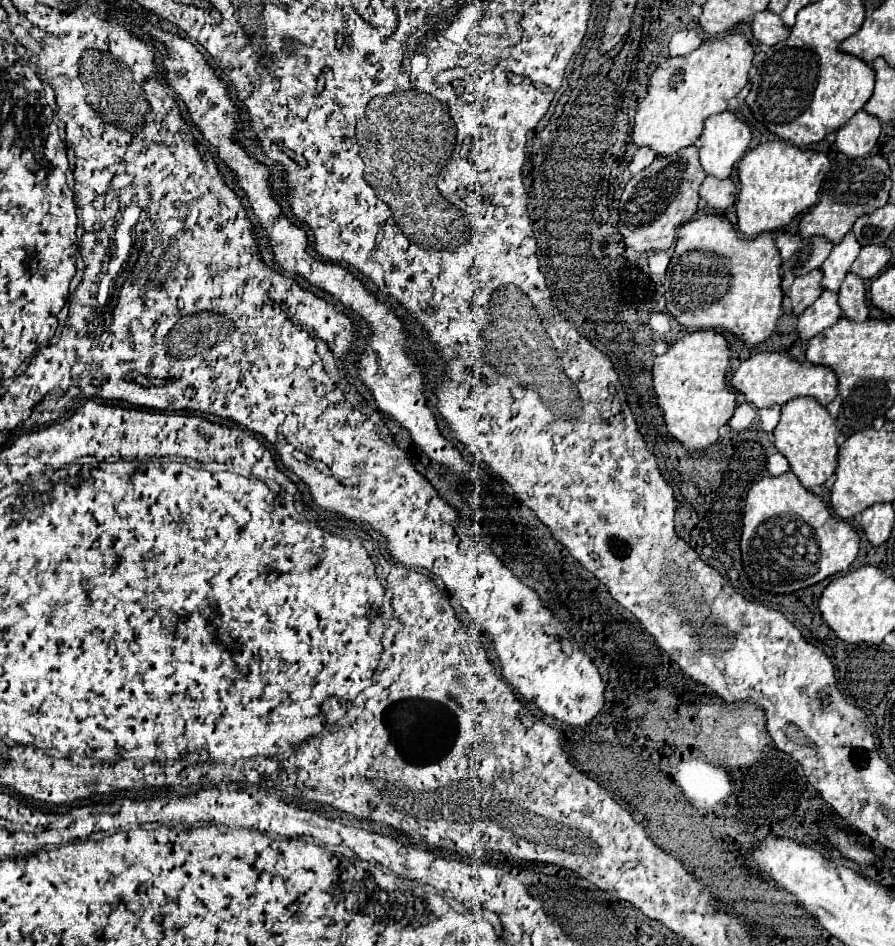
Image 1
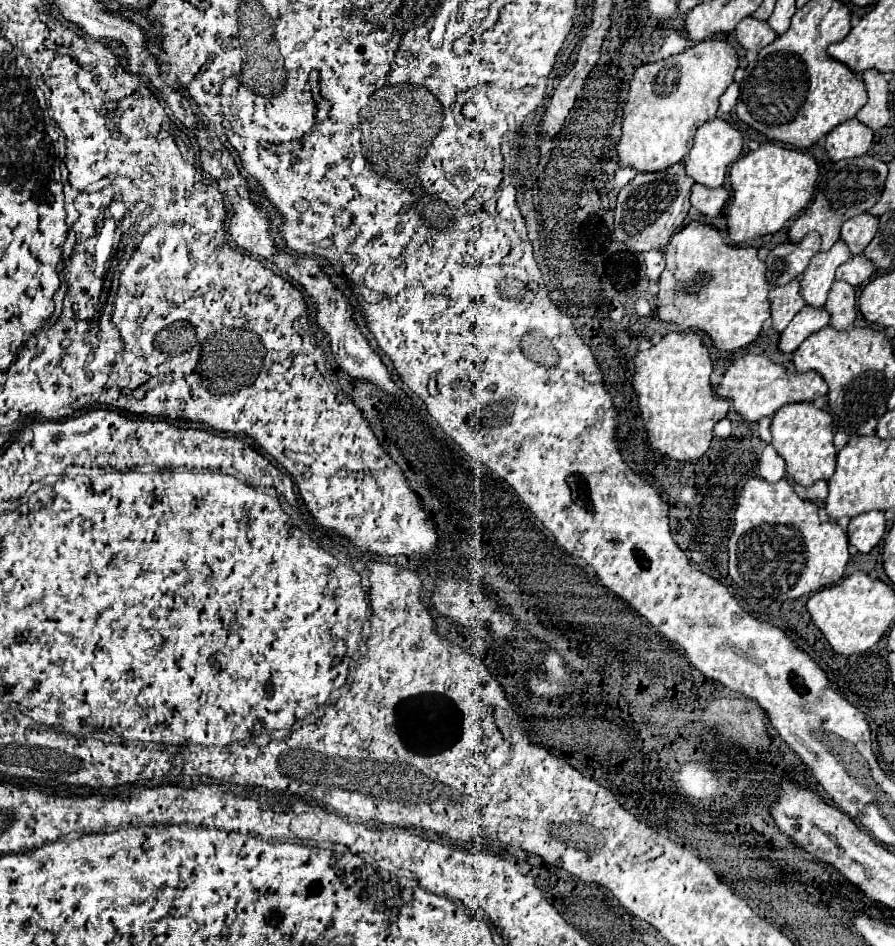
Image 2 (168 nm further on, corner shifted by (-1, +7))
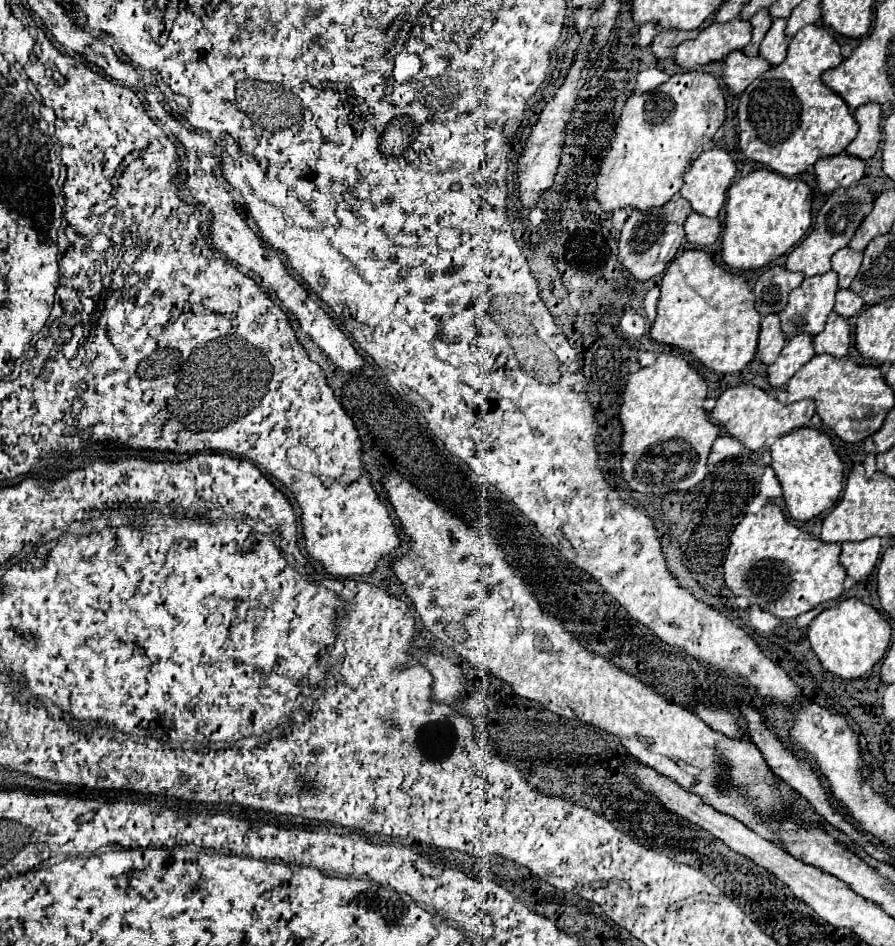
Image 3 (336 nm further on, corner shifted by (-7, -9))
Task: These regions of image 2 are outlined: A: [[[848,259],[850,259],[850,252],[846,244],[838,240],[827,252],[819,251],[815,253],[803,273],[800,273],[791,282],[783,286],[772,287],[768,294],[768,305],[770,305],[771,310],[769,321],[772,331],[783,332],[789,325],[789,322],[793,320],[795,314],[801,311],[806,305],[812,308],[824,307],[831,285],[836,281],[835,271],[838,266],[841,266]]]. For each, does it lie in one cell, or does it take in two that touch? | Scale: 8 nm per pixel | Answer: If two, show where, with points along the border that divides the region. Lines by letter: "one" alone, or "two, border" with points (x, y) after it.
A: two, border (798, 277), (799, 295), (806, 304)

